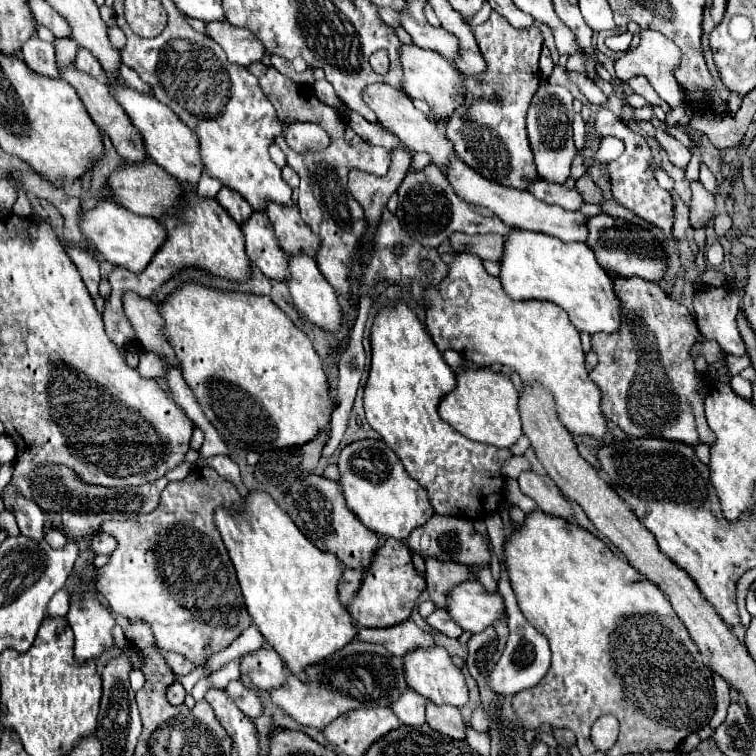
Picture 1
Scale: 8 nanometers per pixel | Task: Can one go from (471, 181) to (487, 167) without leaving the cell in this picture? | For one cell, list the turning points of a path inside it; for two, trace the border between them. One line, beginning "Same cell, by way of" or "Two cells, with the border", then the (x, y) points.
Two cells, with the border (455, 156), (458, 156), (466, 165), (474, 169), (476, 173), (490, 181), (495, 181), (504, 187), (528, 190)

